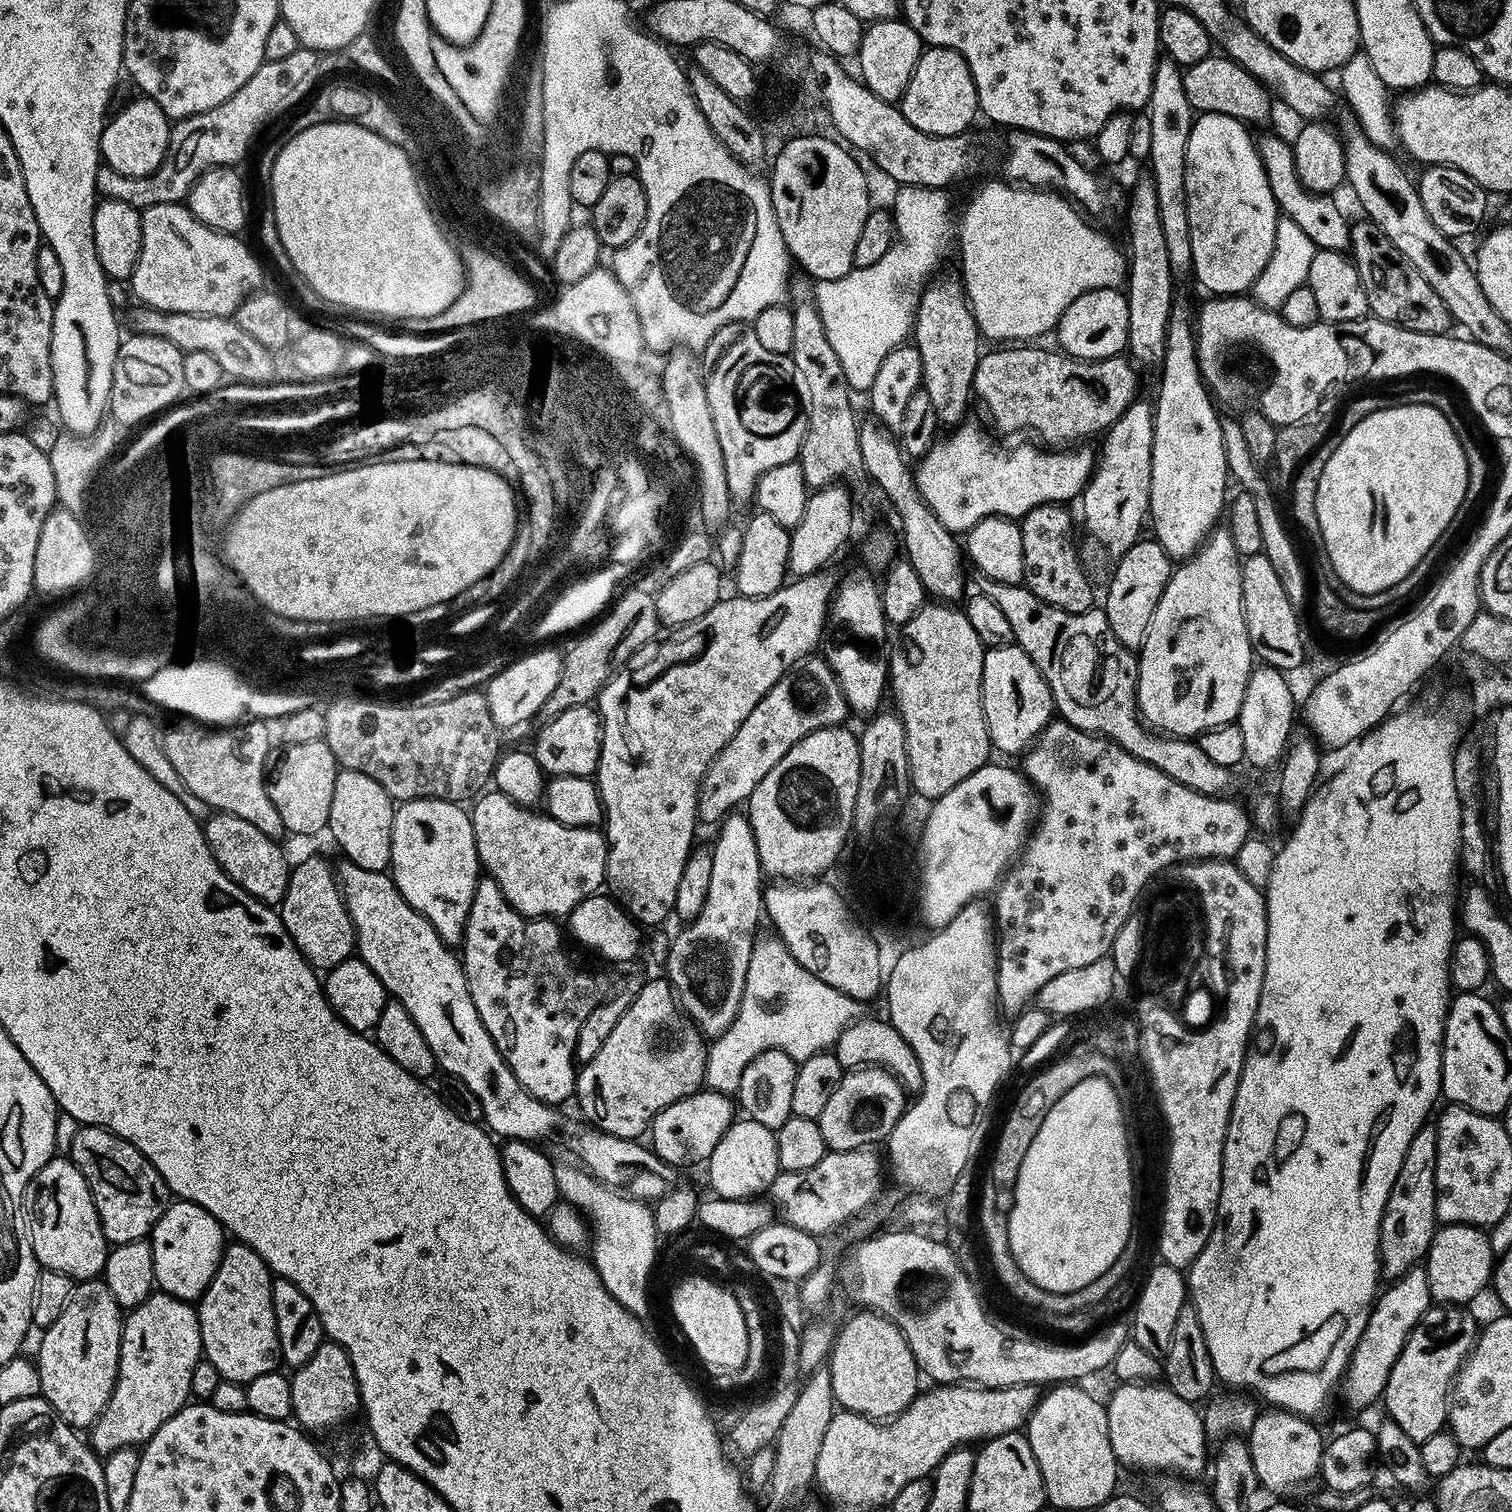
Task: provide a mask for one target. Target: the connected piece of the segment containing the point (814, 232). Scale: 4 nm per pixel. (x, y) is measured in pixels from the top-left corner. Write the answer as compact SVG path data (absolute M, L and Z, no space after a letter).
M807 134L786 141L775 153L776 161L772 164L772 180L770 179L772 209L789 257L795 263L797 260L816 282L837 280L852 272L854 246L858 242L858 234L862 234L862 226L866 226L870 211L866 180L860 169L859 159L843 143L818 135Z

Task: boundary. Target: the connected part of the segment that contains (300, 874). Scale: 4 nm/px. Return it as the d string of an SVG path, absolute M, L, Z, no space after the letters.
M308 856L300 865L293 867L288 874L286 894L278 905L280 920L286 926L294 946L306 958L306 962L317 970L327 970L338 966L356 952L356 931L352 925L350 914L344 905L344 896L340 893L340 885L334 875L333 865L327 864L320 856Z

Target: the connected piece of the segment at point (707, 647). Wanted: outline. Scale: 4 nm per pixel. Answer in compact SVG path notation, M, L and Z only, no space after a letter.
M821 570L793 579L769 596L732 594L729 600L717 600L702 618L669 631L668 640L660 638L642 646L600 691L600 757L594 781L603 804L602 828L608 842L605 885L609 895L643 927L660 923L675 909L678 882L694 849L696 795L710 762L734 738L750 710L785 672L797 667L796 659L817 651L834 595L834 583L826 573Z

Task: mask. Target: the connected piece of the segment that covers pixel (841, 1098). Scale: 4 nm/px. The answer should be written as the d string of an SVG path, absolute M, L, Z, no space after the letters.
M861 1066L855 1070L845 1071L842 1082L838 1082L838 1090L834 1090L830 1102L826 1102L826 1110L820 1115L822 1138L826 1138L829 1149L834 1152L845 1152L855 1148L876 1146L876 1143L887 1141L894 1130L898 1118L906 1107L906 1089L889 1069L883 1066Z

